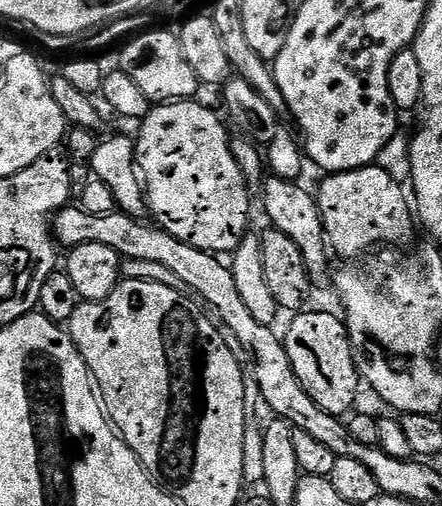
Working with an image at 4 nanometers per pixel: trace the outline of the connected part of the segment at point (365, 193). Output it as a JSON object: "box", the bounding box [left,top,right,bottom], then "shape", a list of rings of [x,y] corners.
{"box":[316,167,416,261],"shape":[[[378,167],[335,172],[327,175],[326,181],[316,188],[318,209],[326,231],[326,243],[335,257],[343,256],[346,259],[343,261],[357,261],[354,259],[364,255],[369,248],[402,246],[405,240],[414,236],[416,220],[412,215],[407,189],[405,192],[398,185],[398,180],[392,173]]]}

